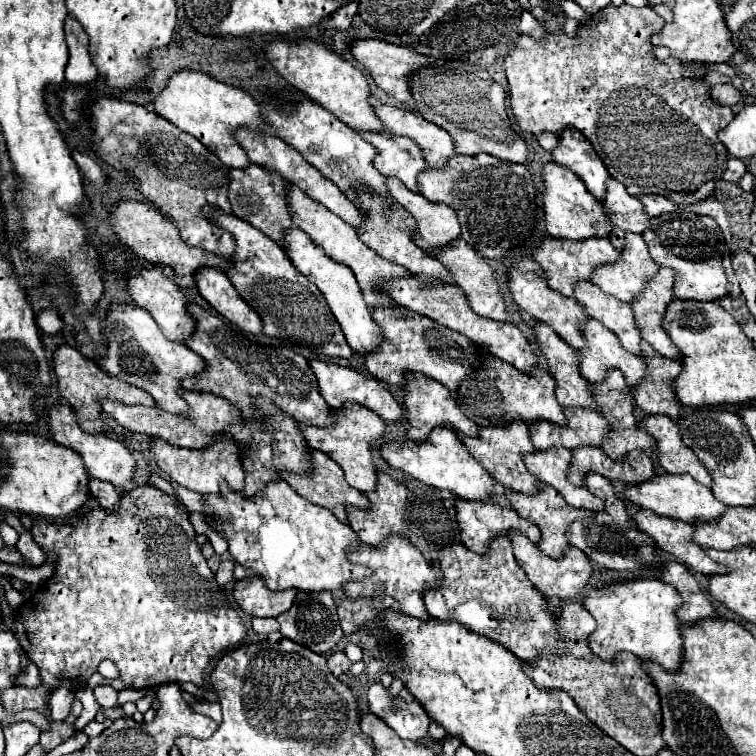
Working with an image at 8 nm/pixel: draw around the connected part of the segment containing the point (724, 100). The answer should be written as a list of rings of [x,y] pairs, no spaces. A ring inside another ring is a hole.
[[[718,84],[718,86],[714,86],[712,96],[714,96],[722,106],[734,106],[734,104],[738,104],[738,102],[742,100],[742,94],[740,94],[734,86],[730,86],[730,84]]]

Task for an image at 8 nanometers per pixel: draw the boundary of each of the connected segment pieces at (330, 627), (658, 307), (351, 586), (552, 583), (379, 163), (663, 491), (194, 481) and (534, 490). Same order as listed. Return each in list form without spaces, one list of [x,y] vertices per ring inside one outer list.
[[[298,592],[292,608],[288,612],[280,614],[276,620],[280,622],[280,632],[284,638],[294,640],[302,646],[308,646],[312,652],[320,652],[320,654],[332,652],[344,636],[340,622],[338,622],[338,614],[336,614],[336,604],[334,604],[330,592],[316,592],[316,594]]]
[[[660,268],[652,276],[650,284],[636,298],[632,298],[630,306],[636,318],[636,326],[640,326],[642,338],[652,344],[658,354],[680,360],[678,348],[672,344],[668,332],[664,332],[662,328],[664,310],[672,300],[672,284],[674,272],[670,268]]]
[[[392,534],[392,538],[386,538],[384,540],[384,546],[364,546],[360,544],[358,548],[350,550],[348,552],[348,560],[354,562],[354,564],[362,564],[362,566],[368,566],[372,570],[372,576],[370,578],[364,578],[364,580],[352,580],[352,582],[346,582],[344,584],[344,592],[350,600],[356,600],[356,596],[378,596],[378,594],[388,594],[392,596],[398,604],[400,604],[400,612],[408,614],[408,616],[414,616],[414,618],[424,618],[428,620],[428,612],[424,608],[424,600],[422,600],[422,594],[424,590],[428,588],[434,588],[434,582],[436,582],[436,576],[434,576],[434,570],[430,564],[426,564],[424,556],[420,554],[418,548],[414,548],[408,538],[400,536],[400,534]]]
[[[508,534],[510,542],[512,542],[512,548],[514,548],[514,554],[516,554],[516,560],[520,562],[520,566],[524,568],[524,572],[528,574],[530,582],[544,594],[544,596],[550,596],[550,594],[558,594],[558,598],[562,600],[568,600],[568,598],[574,598],[580,594],[580,590],[586,586],[590,574],[592,574],[592,566],[590,566],[590,560],[588,556],[582,552],[582,550],[576,550],[574,546],[568,546],[568,550],[564,550],[562,558],[548,558],[534,542],[528,542],[528,538],[524,538],[522,534]]]
[[[388,130],[380,132],[360,132],[366,142],[376,148],[376,158],[372,164],[382,176],[396,176],[408,186],[408,190],[418,190],[416,176],[426,168],[420,148],[404,136],[396,136]]]
[[[660,474],[660,476],[646,480],[646,482],[626,486],[624,498],[638,508],[646,508],[646,510],[652,510],[660,516],[668,516],[668,518],[676,518],[676,520],[684,520],[684,522],[694,522],[694,520],[710,522],[710,520],[722,516],[722,512],[726,510],[726,506],[712,496],[710,488],[702,486],[700,482],[696,482],[688,474],[680,474],[680,476]]]
[[[220,434],[220,438],[216,438],[216,442],[212,442],[212,446],[206,446],[202,450],[178,448],[160,438],[152,438],[150,454],[154,456],[156,464],[170,480],[174,480],[180,486],[194,490],[198,494],[218,494],[220,480],[226,480],[230,484],[230,488],[236,492],[240,492],[244,488],[244,470],[242,470],[240,458],[238,458],[240,448],[228,434]]]
[[[514,422],[512,426],[494,426],[494,428],[480,428],[478,436],[460,436],[460,432],[456,432],[456,436],[464,442],[464,446],[468,448],[468,452],[488,470],[488,474],[492,474],[494,480],[498,480],[502,486],[512,488],[516,492],[522,494],[538,494],[538,486],[536,486],[536,478],[526,470],[522,456],[528,452],[534,452],[530,434],[528,434],[528,424],[526,422]]]

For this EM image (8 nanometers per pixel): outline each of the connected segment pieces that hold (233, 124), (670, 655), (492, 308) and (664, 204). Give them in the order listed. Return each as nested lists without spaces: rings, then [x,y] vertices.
[[[196,70],[174,72],[168,78],[166,88],[154,98],[154,110],[162,118],[178,126],[182,132],[198,138],[212,154],[220,156],[222,164],[228,168],[242,168],[250,164],[246,152],[234,138],[234,130],[238,126],[248,126],[248,128],[252,126],[252,130],[256,132],[266,130],[266,124],[260,114],[260,106],[252,96],[248,96],[244,90],[222,84],[210,78],[208,74]]]
[[[650,578],[586,590],[582,606],[596,620],[596,630],[588,636],[588,646],[604,660],[612,660],[616,652],[626,650],[642,660],[654,660],[666,670],[676,670],[682,658],[682,638],[680,620],[674,612],[680,602],[680,594],[672,586]]]
[[[458,238],[456,242],[452,242],[452,246],[444,246],[444,250],[440,250],[438,260],[448,268],[454,282],[464,290],[464,294],[466,294],[472,310],[476,310],[476,314],[480,314],[484,318],[498,320],[498,322],[508,322],[510,320],[510,312],[506,308],[504,296],[498,290],[500,282],[496,280],[496,276],[490,270],[488,262],[476,250],[472,250],[472,246],[468,246],[462,238]]]
[[[640,194],[640,196],[638,196],[638,200],[640,200],[640,202],[644,202],[644,210],[646,210],[646,214],[650,214],[650,216],[660,216],[660,214],[676,212],[676,210],[678,210],[678,206],[674,206],[670,200],[660,198],[660,196]]]

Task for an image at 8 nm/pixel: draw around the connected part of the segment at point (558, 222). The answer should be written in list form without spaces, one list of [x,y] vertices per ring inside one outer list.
[[[546,162],[542,168],[544,192],[542,192],[542,206],[544,206],[544,220],[546,230],[554,238],[566,240],[588,240],[588,238],[608,238],[612,226],[604,216],[604,210],[592,194],[588,194],[586,186],[564,166],[556,166],[554,162]]]

